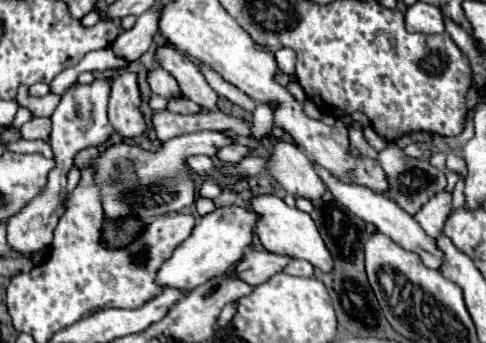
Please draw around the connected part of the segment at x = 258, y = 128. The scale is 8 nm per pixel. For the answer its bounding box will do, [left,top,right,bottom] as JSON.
[252,104,274,140]

